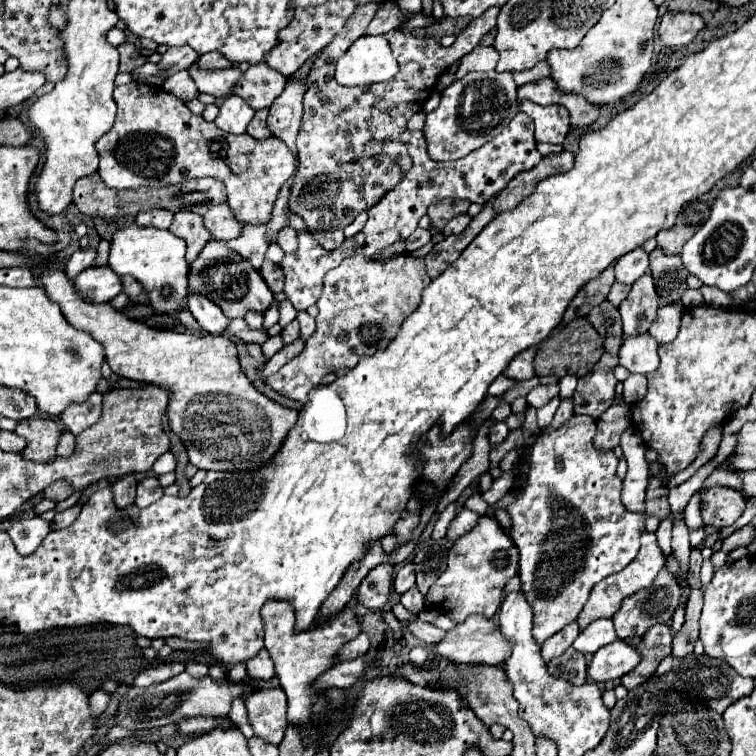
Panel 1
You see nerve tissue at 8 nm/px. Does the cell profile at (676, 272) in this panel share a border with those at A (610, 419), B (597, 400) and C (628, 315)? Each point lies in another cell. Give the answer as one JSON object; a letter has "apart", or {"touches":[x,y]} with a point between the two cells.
{"A":"apart","B":"apart","C":{"touches":[655,286]}}

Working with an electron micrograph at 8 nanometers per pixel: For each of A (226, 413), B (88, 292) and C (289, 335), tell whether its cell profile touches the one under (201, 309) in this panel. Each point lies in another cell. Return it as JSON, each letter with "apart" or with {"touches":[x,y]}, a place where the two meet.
{"A":{"touches":[212,333]},"B":"apart","C":"apart"}

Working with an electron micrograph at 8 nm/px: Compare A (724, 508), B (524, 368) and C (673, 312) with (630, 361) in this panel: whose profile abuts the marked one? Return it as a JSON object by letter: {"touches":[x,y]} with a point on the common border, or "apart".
{"A":"apart","B":"apart","C":{"touches":[654,337]}}

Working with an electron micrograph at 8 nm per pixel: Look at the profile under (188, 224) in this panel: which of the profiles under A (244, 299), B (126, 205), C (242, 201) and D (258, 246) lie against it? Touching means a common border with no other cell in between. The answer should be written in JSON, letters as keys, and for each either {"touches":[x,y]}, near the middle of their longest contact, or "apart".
{"A":{"touches":[200,251]},"B":{"touches":[190,211]},"C":"apart","D":"apart"}

